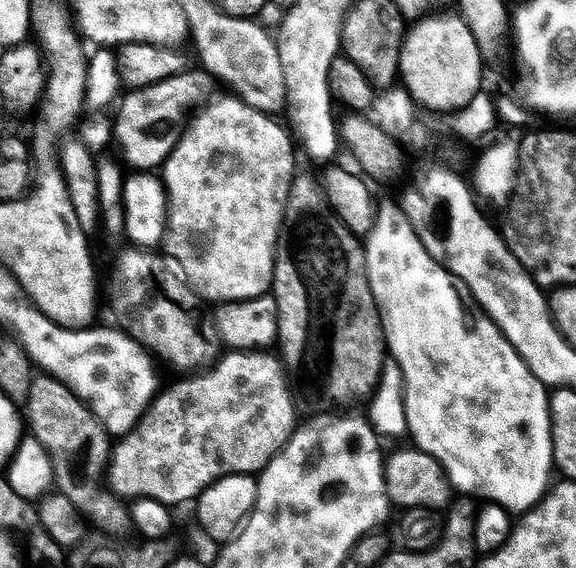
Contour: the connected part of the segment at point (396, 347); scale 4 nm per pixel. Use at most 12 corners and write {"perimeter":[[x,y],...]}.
{"perimeter":[[379,203],[366,273],[406,427],[510,514],[555,471],[547,385]]}

